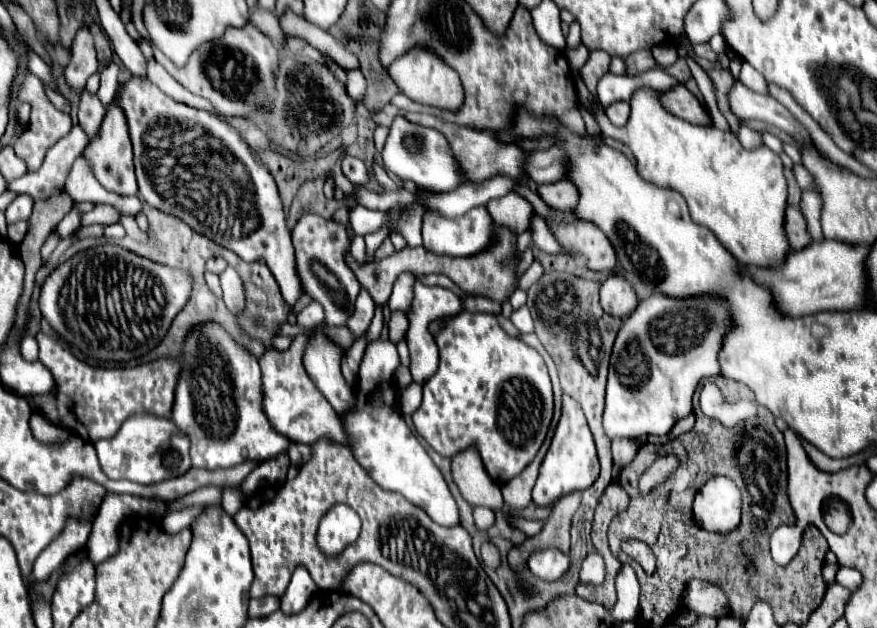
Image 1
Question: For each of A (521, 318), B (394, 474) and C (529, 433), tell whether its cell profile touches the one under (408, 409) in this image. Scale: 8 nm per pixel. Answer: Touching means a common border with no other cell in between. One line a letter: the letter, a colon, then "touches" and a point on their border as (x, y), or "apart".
A: apart
B: touches (397, 404)
C: touches (421, 400)

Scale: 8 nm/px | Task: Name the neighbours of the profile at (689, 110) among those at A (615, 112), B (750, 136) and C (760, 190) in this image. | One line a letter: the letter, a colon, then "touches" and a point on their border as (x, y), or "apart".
A: apart
B: apart
C: touches (677, 116)

